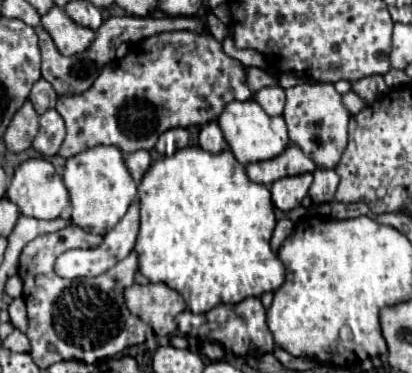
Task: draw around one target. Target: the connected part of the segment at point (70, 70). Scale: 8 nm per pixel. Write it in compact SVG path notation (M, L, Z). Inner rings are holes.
M108 17L104 21L104 25L100 25L100 29L96 29L96 37L94 37L92 45L84 53L78 53L72 57L62 55L56 49L52 37L44 29L38 29L40 51L42 51L42 77L48 83L52 83L54 91L60 97L62 95L80 95L92 85L92 81L96 81L102 67L116 57L116 49L124 39L130 39L132 43L136 43L136 41L142 41L156 33L178 31L178 29L184 29L184 31L196 29L196 33L204 33L204 21L200 17Z

